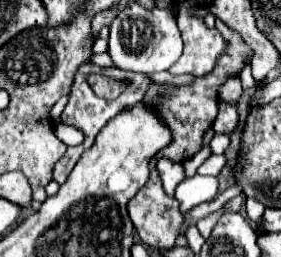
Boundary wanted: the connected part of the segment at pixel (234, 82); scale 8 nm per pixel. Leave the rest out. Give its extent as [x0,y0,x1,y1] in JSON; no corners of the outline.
[218,75,242,103]

